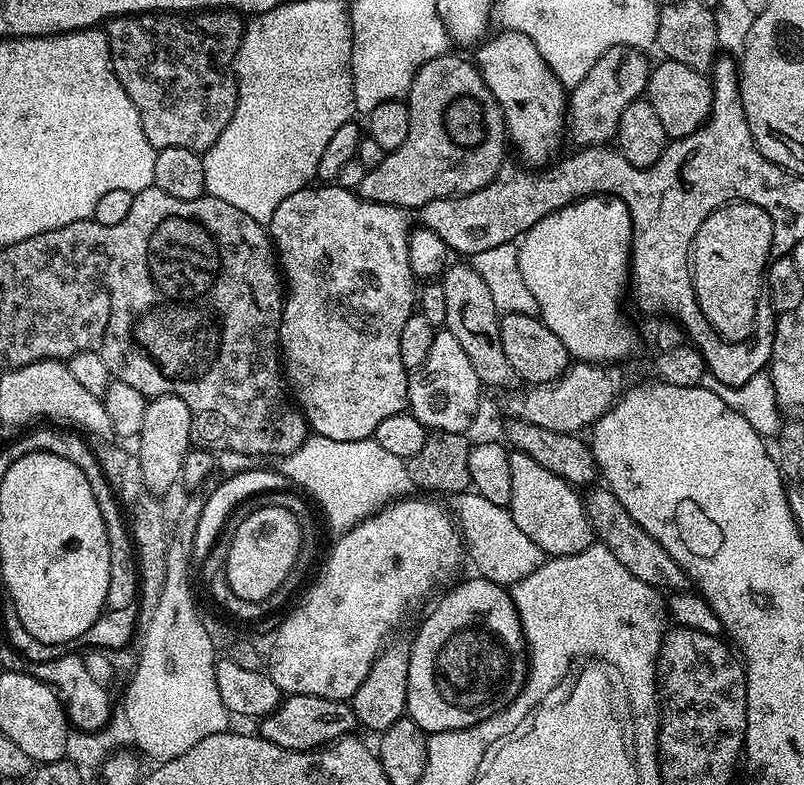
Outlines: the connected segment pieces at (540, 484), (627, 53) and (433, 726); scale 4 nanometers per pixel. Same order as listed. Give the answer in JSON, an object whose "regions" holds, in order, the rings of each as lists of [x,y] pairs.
{"regions":[[[[513,451],[510,455],[510,482],[512,483],[512,503],[510,511],[519,529],[536,543],[549,557],[569,556],[586,550],[594,542],[592,523],[584,509],[579,492],[567,480],[550,474],[546,466],[538,466],[534,458]]],[[[638,48],[606,50],[606,54],[602,54],[602,58],[598,58],[598,62],[594,62],[594,66],[590,66],[590,74],[586,74],[586,78],[582,78],[582,82],[578,82],[578,86],[571,89],[566,113],[566,132],[569,137],[572,135],[576,146],[607,145],[615,137],[618,118],[622,118],[622,110],[626,110],[626,106],[630,106],[630,102],[639,100],[645,95],[650,75],[650,63],[648,64],[648,60],[644,56],[647,55]]],[[[464,578],[444,594],[436,609],[421,622],[416,637],[411,637],[408,650],[410,670],[406,716],[426,734],[462,730],[490,718],[515,700],[528,675],[524,632],[505,585]]]]}

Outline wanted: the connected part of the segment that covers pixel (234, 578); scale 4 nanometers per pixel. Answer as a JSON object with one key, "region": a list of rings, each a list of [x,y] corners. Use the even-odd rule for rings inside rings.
{"region":[[[278,506],[256,509],[246,518],[236,533],[225,562],[226,578],[238,598],[246,602],[258,602],[270,598],[294,566],[300,548],[302,526],[294,514]]]}

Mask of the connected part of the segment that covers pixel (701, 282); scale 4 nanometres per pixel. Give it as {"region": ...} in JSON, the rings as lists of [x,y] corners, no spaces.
{"region":[[[733,202],[711,212],[698,226],[698,234],[692,239],[690,267],[692,285],[696,288],[698,304],[712,325],[726,340],[742,341],[752,335],[758,315],[758,306],[762,304],[762,289],[766,284],[766,269],[772,256],[772,219],[766,210],[756,204]]]}

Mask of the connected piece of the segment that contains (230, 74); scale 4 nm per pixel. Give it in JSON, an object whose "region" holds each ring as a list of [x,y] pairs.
{"region":[[[201,10],[191,14],[141,14],[115,16],[107,21],[106,31],[112,69],[122,82],[122,90],[130,94],[130,102],[142,118],[142,130],[157,150],[182,146],[201,154],[208,151],[226,130],[236,105],[236,55],[244,37],[246,20],[231,10]]]}

